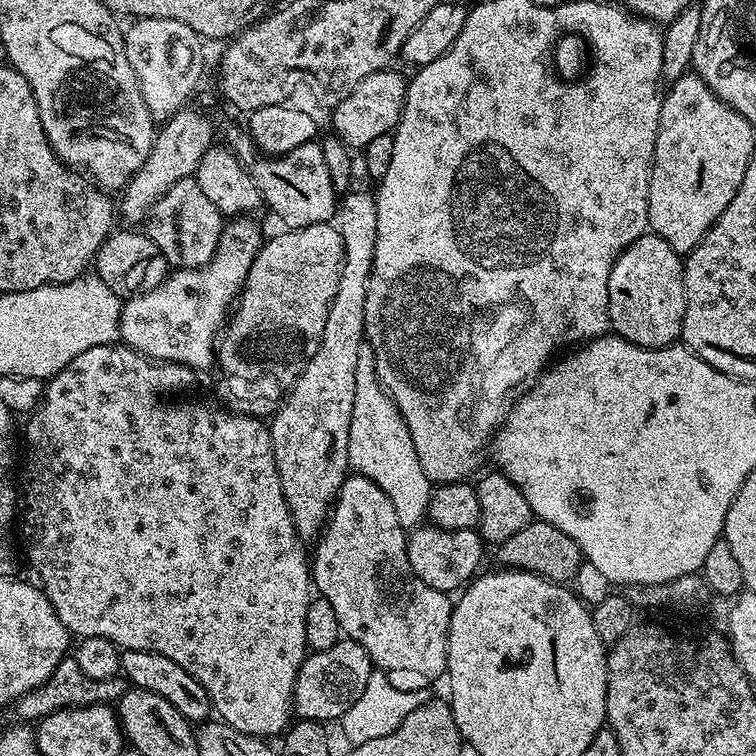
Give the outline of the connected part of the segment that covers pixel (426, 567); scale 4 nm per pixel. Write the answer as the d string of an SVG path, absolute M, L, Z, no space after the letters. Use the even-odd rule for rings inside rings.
M428 522L411 529L407 538L406 558L410 558L410 570L414 570L414 574L426 582L426 586L434 586L434 590L455 593L481 571L480 559L484 556L486 544L476 528L446 530Z

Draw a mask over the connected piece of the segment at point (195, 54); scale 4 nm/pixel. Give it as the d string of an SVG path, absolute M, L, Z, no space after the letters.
M140 18L129 24L132 25L127 25L124 32L126 58L134 66L142 98L146 98L153 120L163 122L181 111L199 86L204 72L205 41L190 26L166 18Z

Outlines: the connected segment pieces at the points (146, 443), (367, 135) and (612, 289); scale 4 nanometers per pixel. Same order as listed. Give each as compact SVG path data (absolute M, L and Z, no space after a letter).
M78 354L66 365L58 374L54 374L44 385L44 394L40 398L38 407L27 417L28 425L24 428L24 440L22 436L22 448L24 444L24 473L18 476L18 532L24 535L24 544L28 547L28 560L32 563L32 568L36 571L35 579L38 587L44 593L44 597L54 606L54 614L66 626L66 630L73 637L87 638L89 636L101 636L110 642L117 644L121 650L150 650L154 654L166 654L166 658L174 658L182 670L190 670L198 682L206 690L206 694L212 703L213 713L223 723L228 724L234 730L242 734L250 734L261 738L279 737L281 733L289 727L290 721L294 716L294 682L298 670L302 666L304 657L309 651L306 642L306 610L309 600L313 599L314 592L310 587L310 560L304 556L305 545L296 534L296 527L292 521L292 515L288 510L288 503L282 494L282 482L278 478L278 470L274 462L274 450L272 449L272 439L268 433L269 425L259 416L249 416L245 411L229 410L227 407L219 408L216 404L207 404L204 401L204 388L200 385L197 369L188 368L184 364L170 364L160 362L160 397L150 402L150 406L134 406L132 416L92 416L90 414L90 396L86 394L86 356Z
M385 70L370 74L370 78L362 78L358 86L330 113L331 131L349 149L362 150L374 138L389 135L395 129L404 109L404 99L408 93L408 80L400 77L393 70Z
M639 236L614 262L608 287L610 328L615 335L643 348L667 348L680 336L686 310L684 262L661 236Z

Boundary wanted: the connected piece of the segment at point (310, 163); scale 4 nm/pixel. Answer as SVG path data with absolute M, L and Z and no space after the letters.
M319 143L303 144L281 156L260 158L256 165L251 165L252 181L258 186L260 199L281 220L285 229L305 228L315 224L327 224L335 217L338 207L338 194L334 190L334 182L330 178L330 170L326 167L326 158L322 158Z

